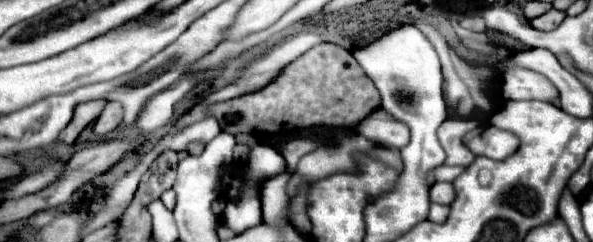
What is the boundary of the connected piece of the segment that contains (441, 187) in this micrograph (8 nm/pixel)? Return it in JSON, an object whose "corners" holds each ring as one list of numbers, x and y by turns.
{"corners":[[436,182,430,186,430,200,438,204,450,204,454,200,454,188,450,182]]}

